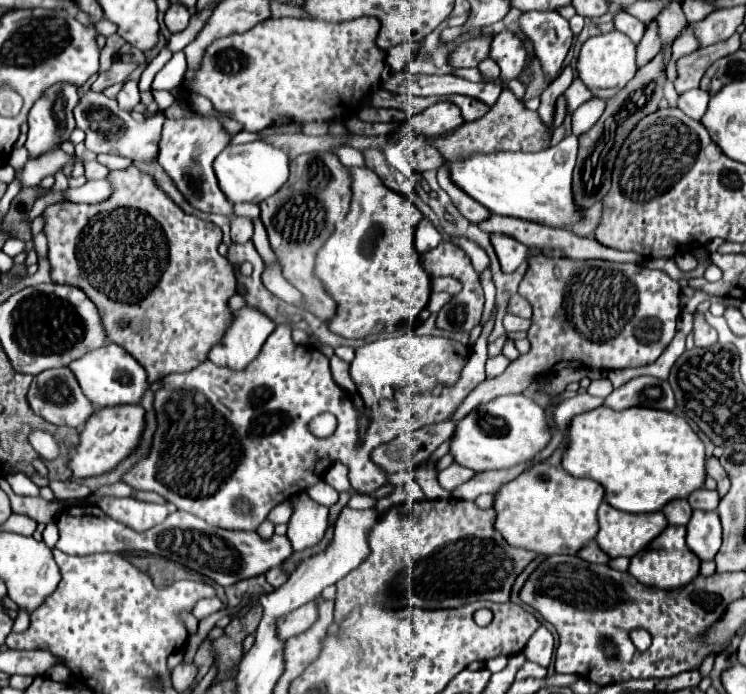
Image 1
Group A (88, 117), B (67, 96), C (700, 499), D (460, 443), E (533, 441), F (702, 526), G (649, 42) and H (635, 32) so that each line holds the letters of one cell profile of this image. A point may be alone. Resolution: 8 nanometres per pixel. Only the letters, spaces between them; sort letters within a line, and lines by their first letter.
A
B
C
D E
F
G
H

